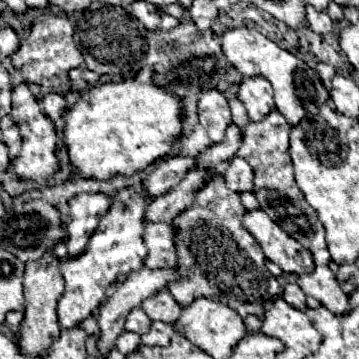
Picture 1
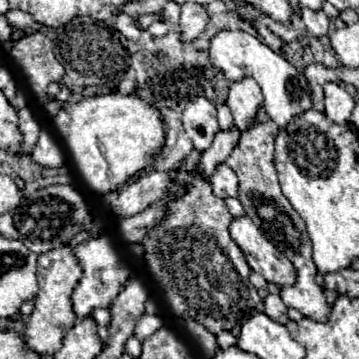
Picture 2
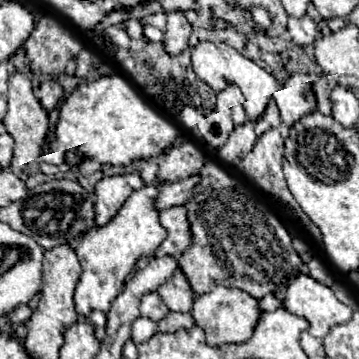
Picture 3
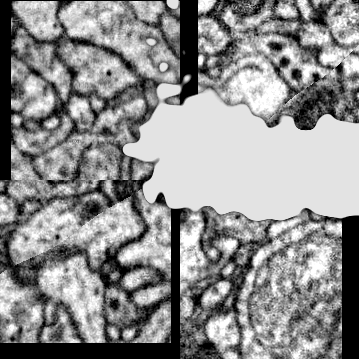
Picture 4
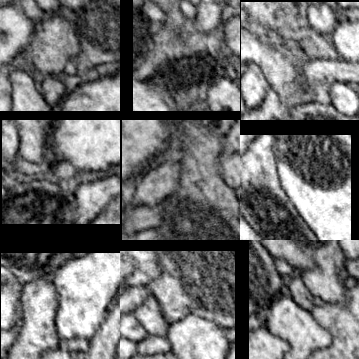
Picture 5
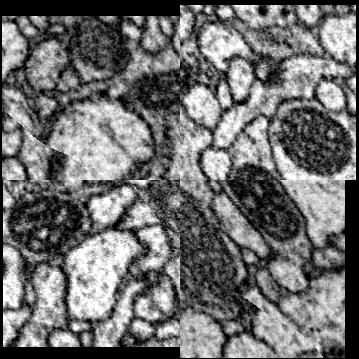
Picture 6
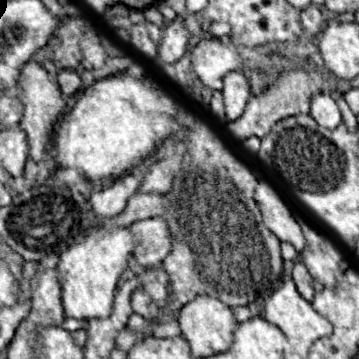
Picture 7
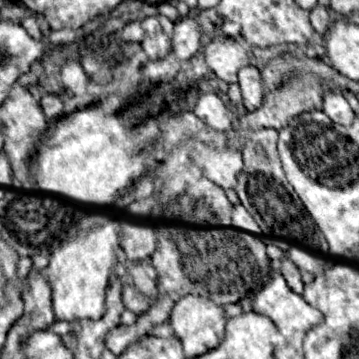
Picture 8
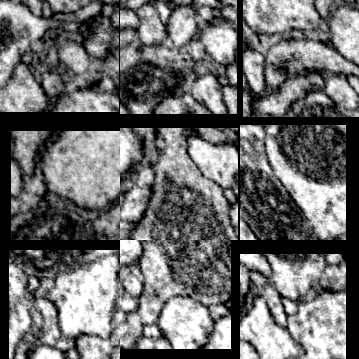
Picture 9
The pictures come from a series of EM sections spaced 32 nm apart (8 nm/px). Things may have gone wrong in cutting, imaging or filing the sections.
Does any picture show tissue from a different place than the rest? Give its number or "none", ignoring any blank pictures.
4

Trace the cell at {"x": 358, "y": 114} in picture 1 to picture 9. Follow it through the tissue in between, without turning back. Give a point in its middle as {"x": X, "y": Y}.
{"x": 338, "y": 89}

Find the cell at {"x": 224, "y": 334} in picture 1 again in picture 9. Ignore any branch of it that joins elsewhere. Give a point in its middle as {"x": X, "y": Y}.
{"x": 186, "y": 322}

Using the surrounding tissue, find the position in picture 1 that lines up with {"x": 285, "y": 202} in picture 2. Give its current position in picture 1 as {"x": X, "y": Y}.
{"x": 298, "y": 193}

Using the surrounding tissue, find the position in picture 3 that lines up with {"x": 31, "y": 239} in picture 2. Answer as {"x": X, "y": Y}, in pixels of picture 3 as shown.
{"x": 40, "y": 231}

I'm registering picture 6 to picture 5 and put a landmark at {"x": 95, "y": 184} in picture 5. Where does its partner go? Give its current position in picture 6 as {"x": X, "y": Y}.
{"x": 105, "y": 194}

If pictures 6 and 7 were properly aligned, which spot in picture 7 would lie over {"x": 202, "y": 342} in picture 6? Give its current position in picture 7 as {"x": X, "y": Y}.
{"x": 215, "y": 330}

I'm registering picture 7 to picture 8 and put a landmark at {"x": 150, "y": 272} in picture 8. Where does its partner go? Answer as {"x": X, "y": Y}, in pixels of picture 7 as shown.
{"x": 160, "y": 275}

